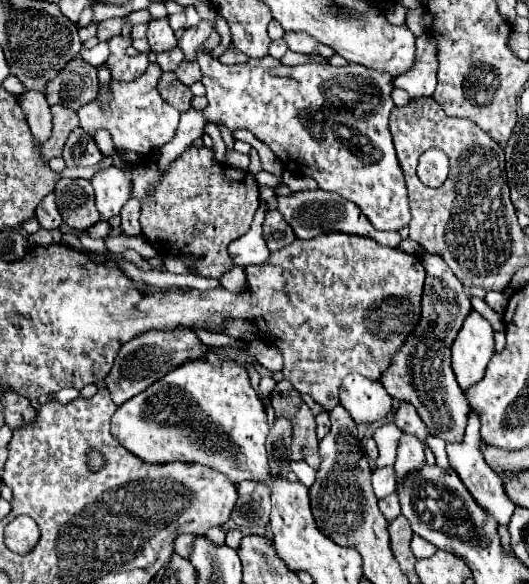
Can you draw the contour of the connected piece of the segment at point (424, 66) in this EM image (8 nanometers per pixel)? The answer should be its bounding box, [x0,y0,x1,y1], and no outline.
[393,35,437,99]

